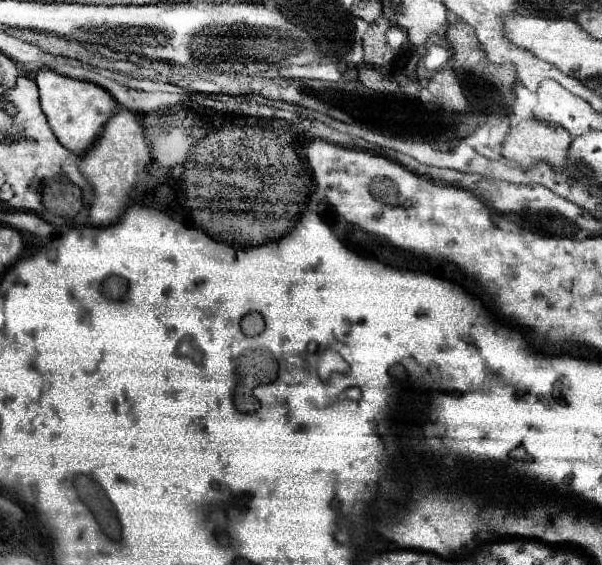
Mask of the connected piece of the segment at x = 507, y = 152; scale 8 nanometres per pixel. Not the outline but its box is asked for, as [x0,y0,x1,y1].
[503,119,573,169]

